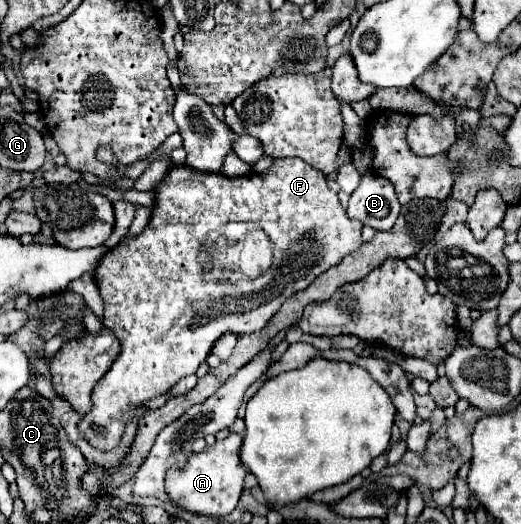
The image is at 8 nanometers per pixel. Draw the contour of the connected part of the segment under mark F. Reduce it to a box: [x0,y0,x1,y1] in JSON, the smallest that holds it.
[80,157,364,451]

